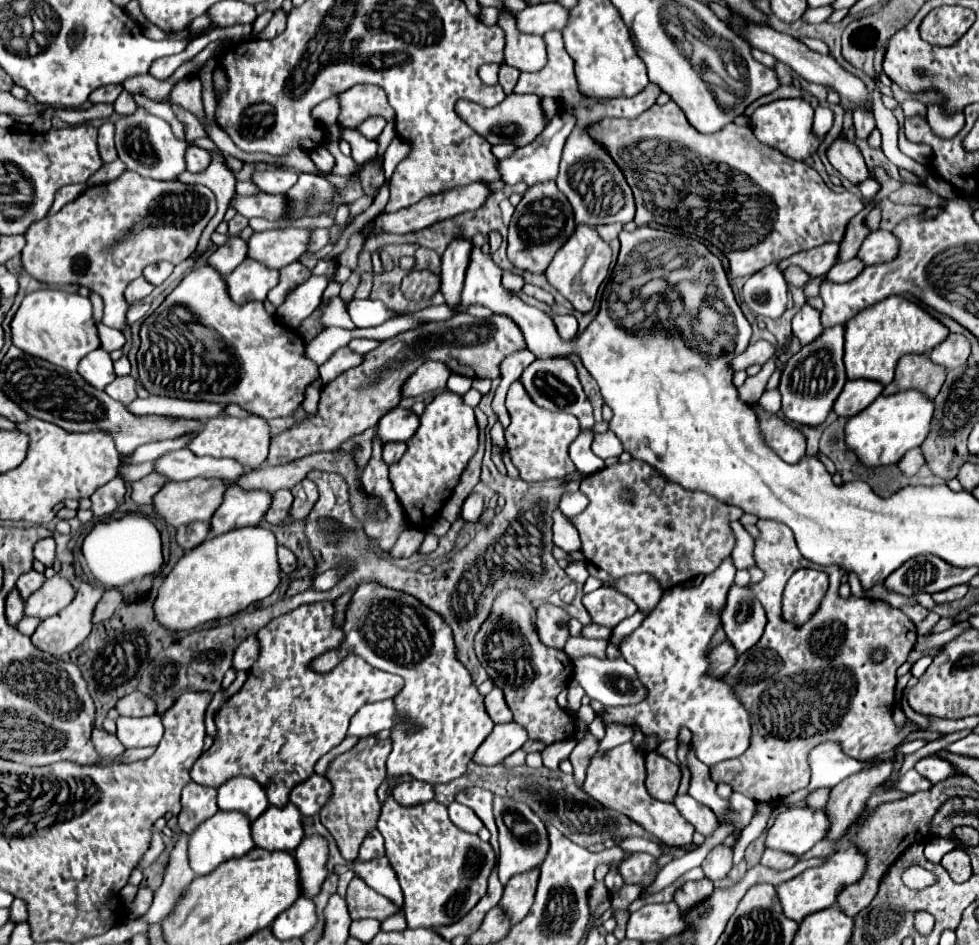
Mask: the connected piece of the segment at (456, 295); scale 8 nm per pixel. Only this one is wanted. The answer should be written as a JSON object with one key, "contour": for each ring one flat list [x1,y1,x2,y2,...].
{"contour":[[454,241,442,255,442,273,440,273,440,293,446,299,450,309,460,305,460,293,464,287,464,275,470,261,470,241]]}

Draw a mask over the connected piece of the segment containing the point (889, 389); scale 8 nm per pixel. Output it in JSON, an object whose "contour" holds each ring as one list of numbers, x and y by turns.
{"contour":[[908,353,900,359,896,377,890,385,884,387,884,395,906,391,906,389,920,389,928,397,936,397,944,379,946,379,946,369,932,363,928,355]]}

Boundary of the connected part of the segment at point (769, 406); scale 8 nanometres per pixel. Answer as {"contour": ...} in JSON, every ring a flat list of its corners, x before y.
{"contour":[[774,389,774,391,766,391,766,393,760,397,758,405,760,405,764,411,768,411,768,413,780,413,780,393,776,393,776,389]]}

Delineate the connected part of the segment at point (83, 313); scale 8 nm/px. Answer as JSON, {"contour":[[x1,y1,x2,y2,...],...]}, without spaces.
{"contour":[[60,289,28,293,12,319,12,343,28,355,52,361,52,365,60,365,62,369,76,371,78,361,100,347,90,299]]}

